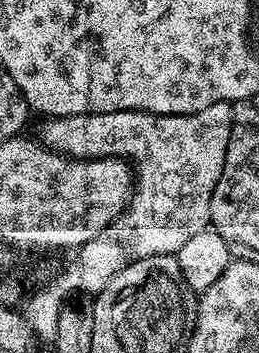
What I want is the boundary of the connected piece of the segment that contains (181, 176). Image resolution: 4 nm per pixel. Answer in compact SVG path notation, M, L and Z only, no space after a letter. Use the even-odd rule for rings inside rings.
M228 101L211 103L198 113L163 115L131 111L84 113L70 117L45 117L42 120L40 144L67 157L120 157L131 163L135 174L135 192L119 218L120 236L134 258L176 254L199 231L210 228L211 195L219 175L223 175L223 159L227 159L227 143L231 139L233 106Z

